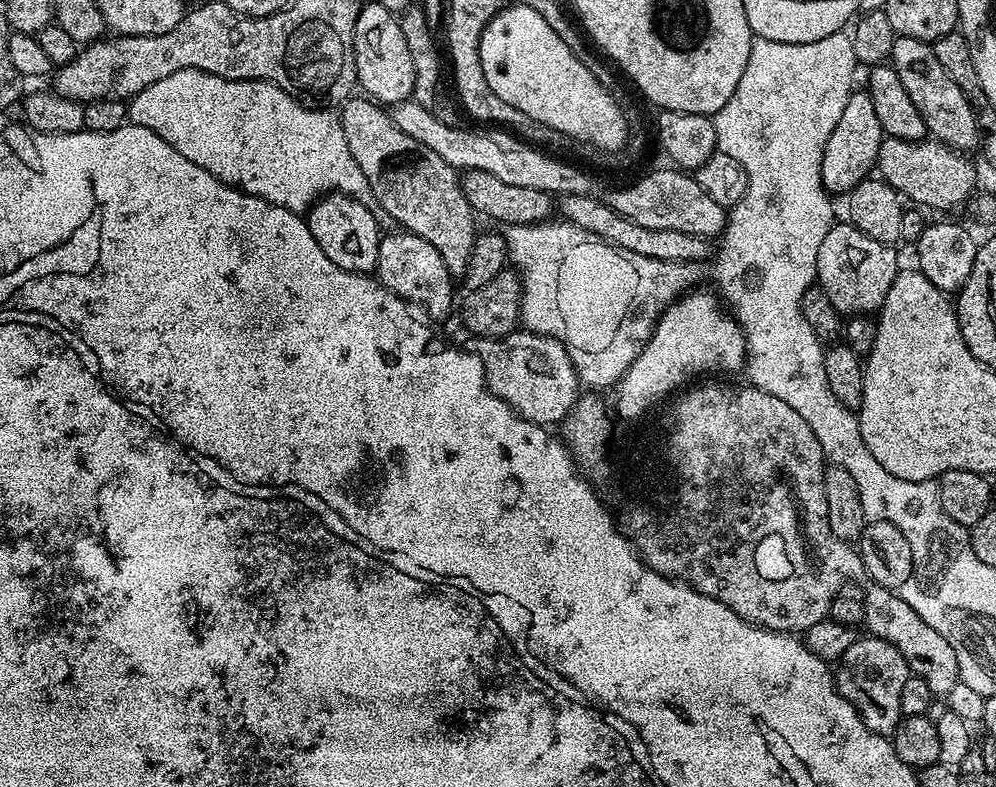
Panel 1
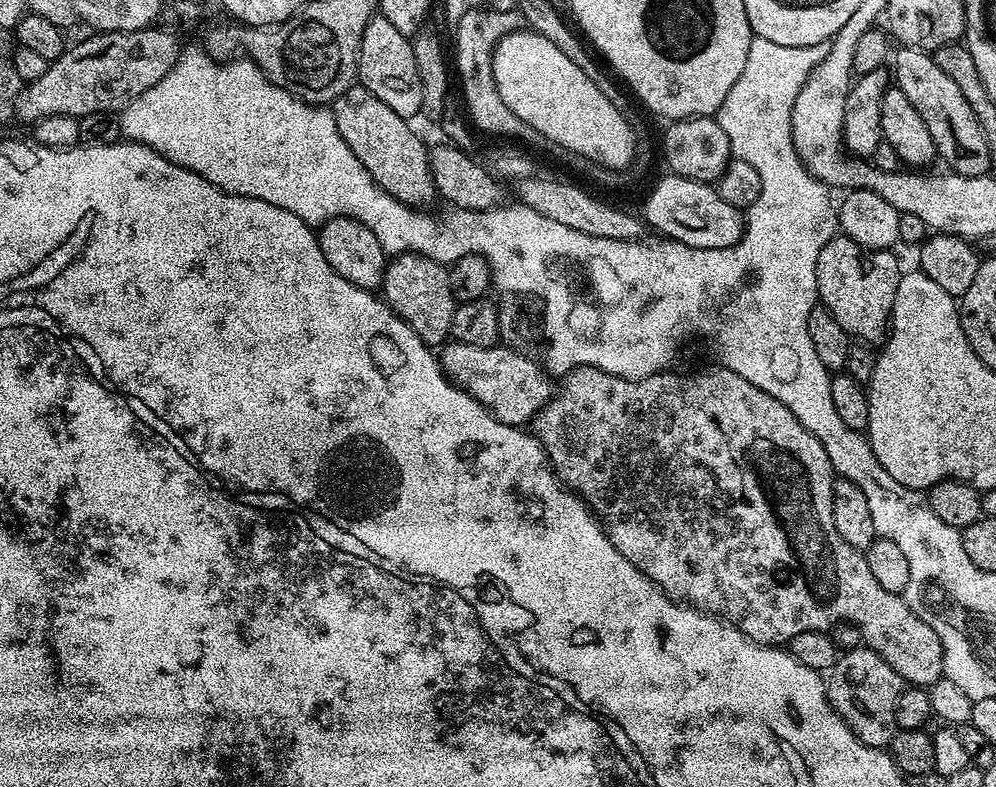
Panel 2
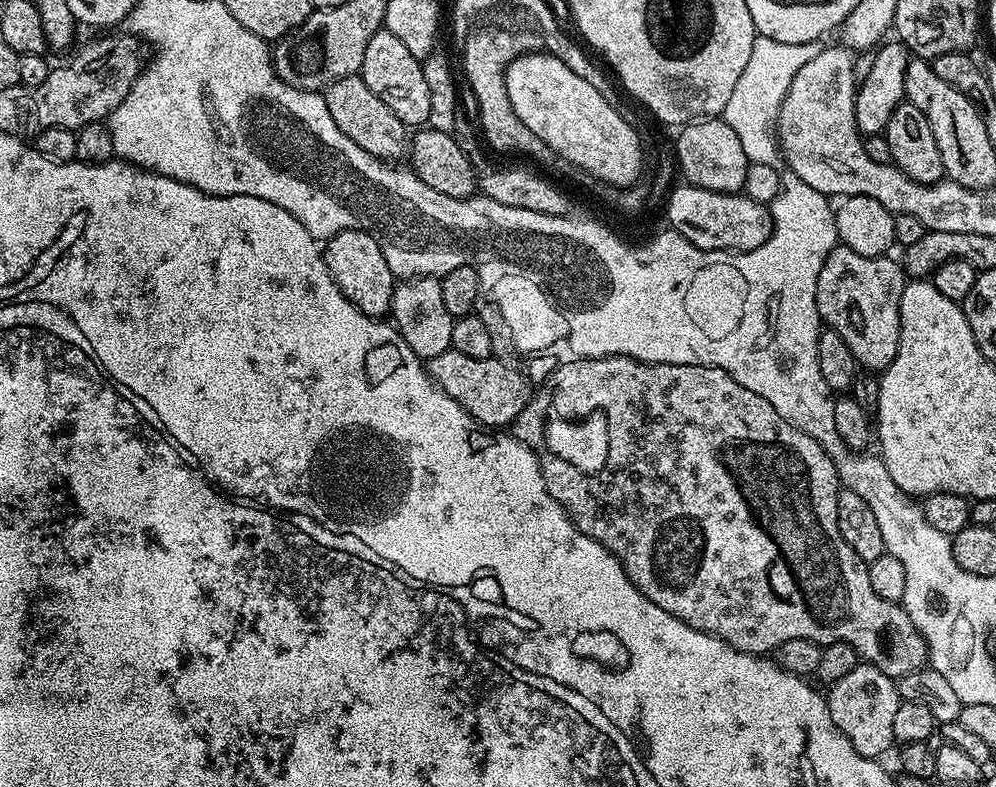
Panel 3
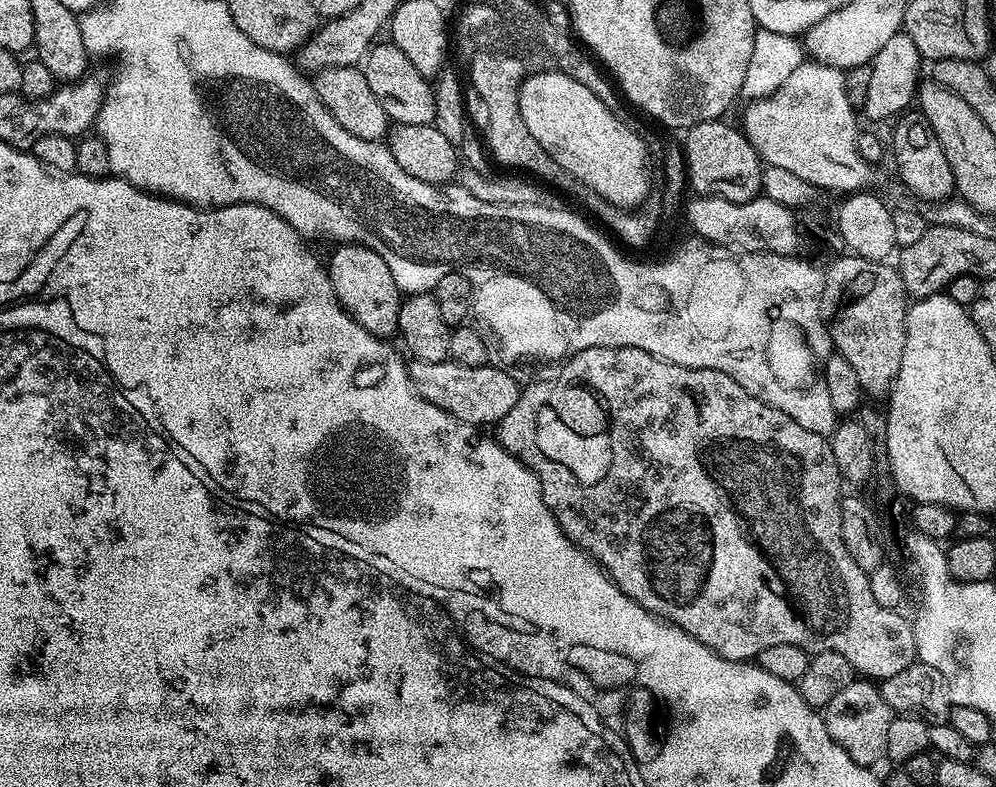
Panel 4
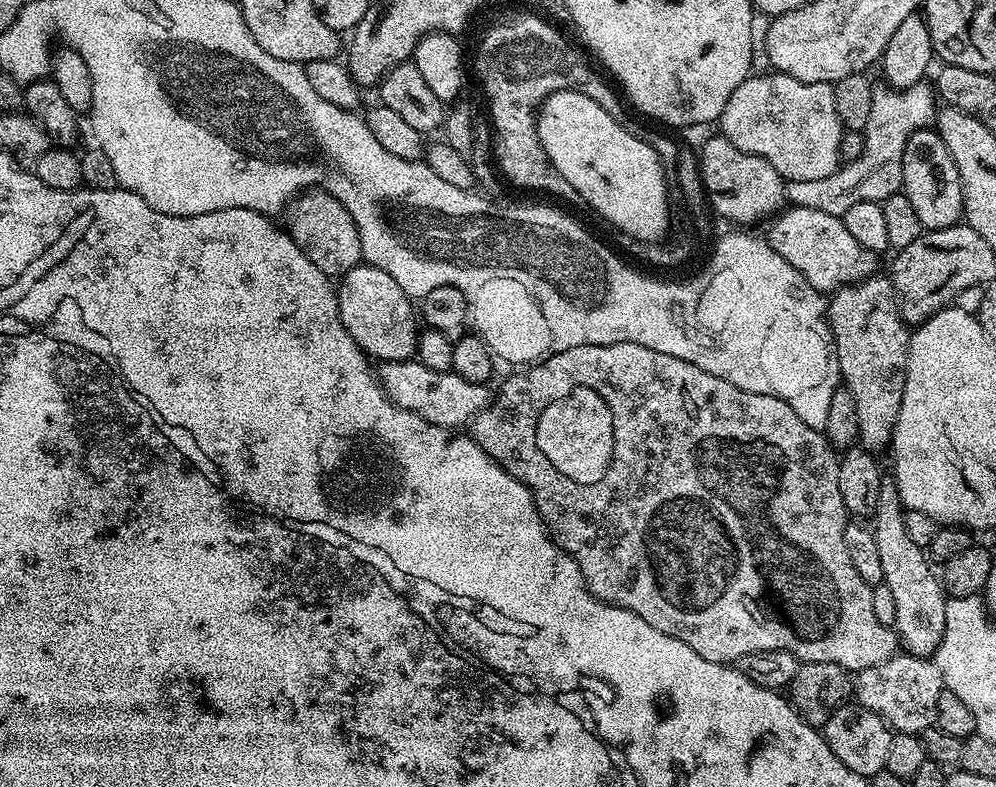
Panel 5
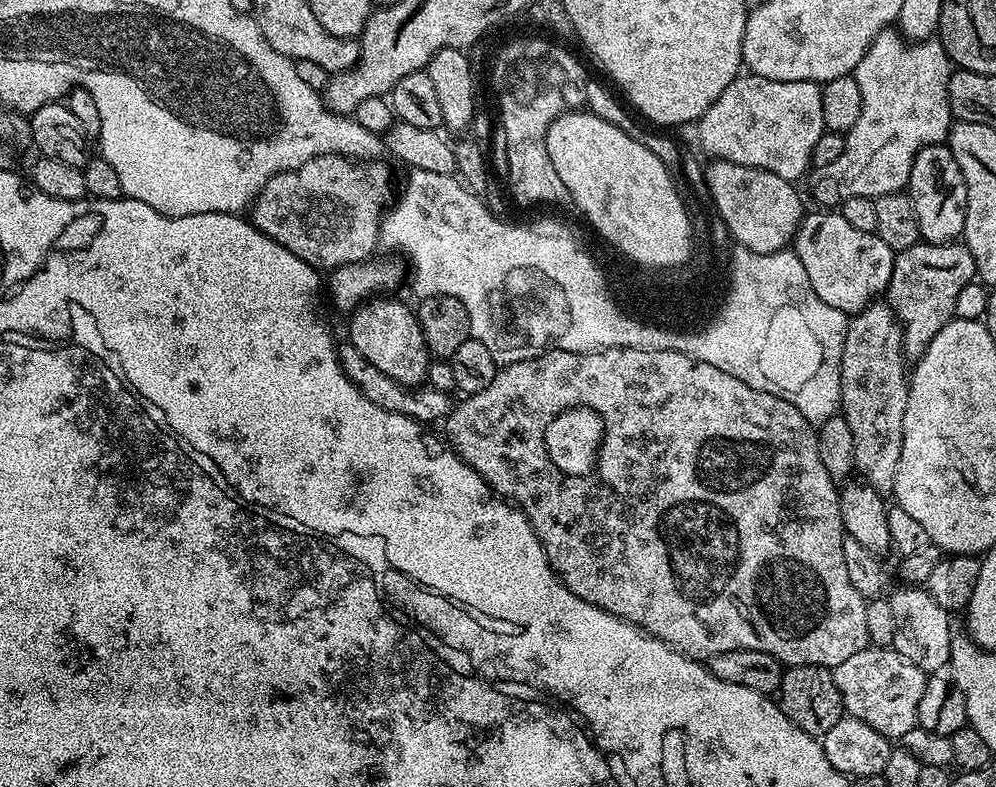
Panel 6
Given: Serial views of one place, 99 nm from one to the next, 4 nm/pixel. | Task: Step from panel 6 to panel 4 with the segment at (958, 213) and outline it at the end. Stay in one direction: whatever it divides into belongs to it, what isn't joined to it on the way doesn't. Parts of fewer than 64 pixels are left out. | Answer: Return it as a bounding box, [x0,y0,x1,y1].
[890,110,956,202]

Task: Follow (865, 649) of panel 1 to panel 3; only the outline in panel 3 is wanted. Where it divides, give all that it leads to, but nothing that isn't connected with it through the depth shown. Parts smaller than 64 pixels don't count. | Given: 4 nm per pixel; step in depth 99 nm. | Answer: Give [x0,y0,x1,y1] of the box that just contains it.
[826,662,900,758]

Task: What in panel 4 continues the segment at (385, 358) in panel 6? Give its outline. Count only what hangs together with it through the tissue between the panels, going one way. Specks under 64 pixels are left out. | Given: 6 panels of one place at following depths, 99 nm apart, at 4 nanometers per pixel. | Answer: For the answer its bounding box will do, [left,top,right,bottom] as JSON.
[326,243,402,338]

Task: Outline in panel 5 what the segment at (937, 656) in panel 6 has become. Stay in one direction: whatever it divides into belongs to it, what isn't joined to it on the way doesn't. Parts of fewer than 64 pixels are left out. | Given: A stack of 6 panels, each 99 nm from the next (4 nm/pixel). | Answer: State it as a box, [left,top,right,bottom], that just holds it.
[870,475,948,658]

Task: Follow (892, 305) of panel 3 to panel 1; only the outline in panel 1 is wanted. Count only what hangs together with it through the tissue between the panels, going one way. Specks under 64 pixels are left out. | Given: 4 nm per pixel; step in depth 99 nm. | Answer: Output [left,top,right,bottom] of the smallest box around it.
[816,222,898,314]

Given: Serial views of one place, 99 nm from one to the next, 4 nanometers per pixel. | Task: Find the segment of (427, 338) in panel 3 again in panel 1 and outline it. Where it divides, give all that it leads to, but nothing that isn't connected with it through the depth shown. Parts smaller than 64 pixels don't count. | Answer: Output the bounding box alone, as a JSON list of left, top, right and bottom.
[375,230,454,321]

